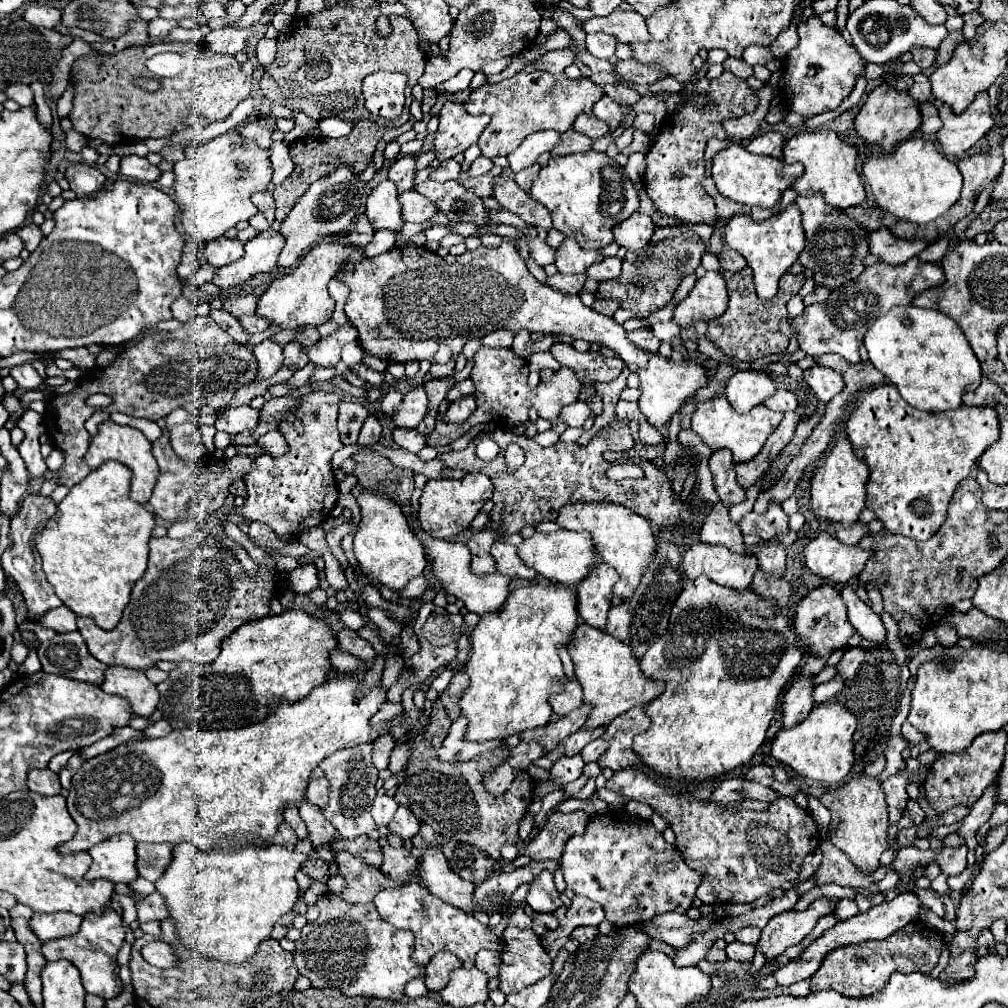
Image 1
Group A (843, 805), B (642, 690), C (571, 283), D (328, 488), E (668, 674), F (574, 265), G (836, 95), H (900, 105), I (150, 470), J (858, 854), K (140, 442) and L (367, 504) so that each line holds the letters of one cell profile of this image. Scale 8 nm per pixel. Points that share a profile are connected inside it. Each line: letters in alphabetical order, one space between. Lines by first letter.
A J
B
C
D
E
F
G
H
I K
L

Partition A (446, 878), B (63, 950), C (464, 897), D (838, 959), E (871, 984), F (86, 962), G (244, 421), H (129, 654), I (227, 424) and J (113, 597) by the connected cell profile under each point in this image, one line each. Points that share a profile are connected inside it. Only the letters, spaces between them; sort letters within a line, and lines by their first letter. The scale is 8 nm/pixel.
A C
B F
D E
G I
H
J

